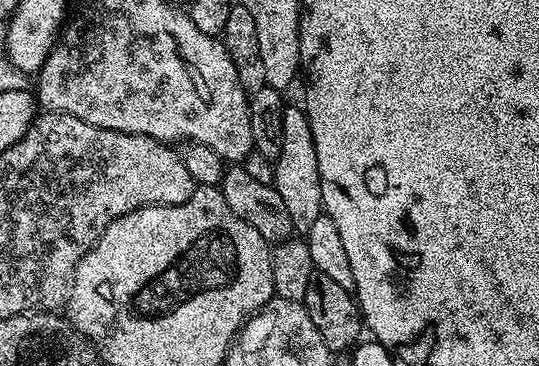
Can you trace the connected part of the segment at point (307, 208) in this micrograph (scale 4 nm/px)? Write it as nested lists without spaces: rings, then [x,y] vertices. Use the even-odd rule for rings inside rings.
[[[284,105],[283,116],[281,118],[281,156],[274,159],[275,164],[275,185],[276,192],[281,196],[285,203],[285,208],[289,211],[289,220],[296,231],[306,232],[317,220],[317,216],[324,213],[323,197],[321,196],[321,176],[317,168],[317,148],[313,144],[313,128],[309,128],[307,111],[302,105]]]

